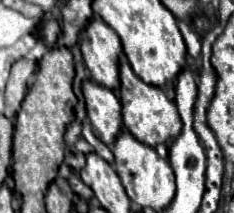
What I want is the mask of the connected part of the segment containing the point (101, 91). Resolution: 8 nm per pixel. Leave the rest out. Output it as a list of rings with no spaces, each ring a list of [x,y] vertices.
[[[92,79],[82,81],[82,93],[86,99],[86,113],[96,137],[102,139],[106,145],[112,145],[122,129],[120,99],[114,91],[104,85],[98,85]]]

